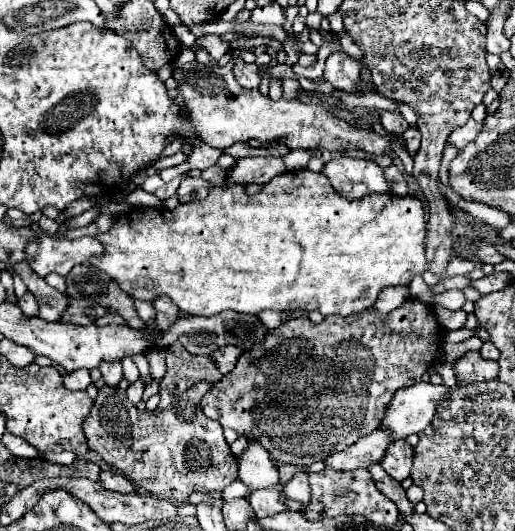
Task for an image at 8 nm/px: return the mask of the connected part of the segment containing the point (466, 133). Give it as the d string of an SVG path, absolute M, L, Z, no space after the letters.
M470 119L466 125L456 127L456 129L448 135L448 143L454 145L454 147L458 147L458 149L462 149L462 147L466 147L470 141L474 141L480 131L482 131L482 123Z

